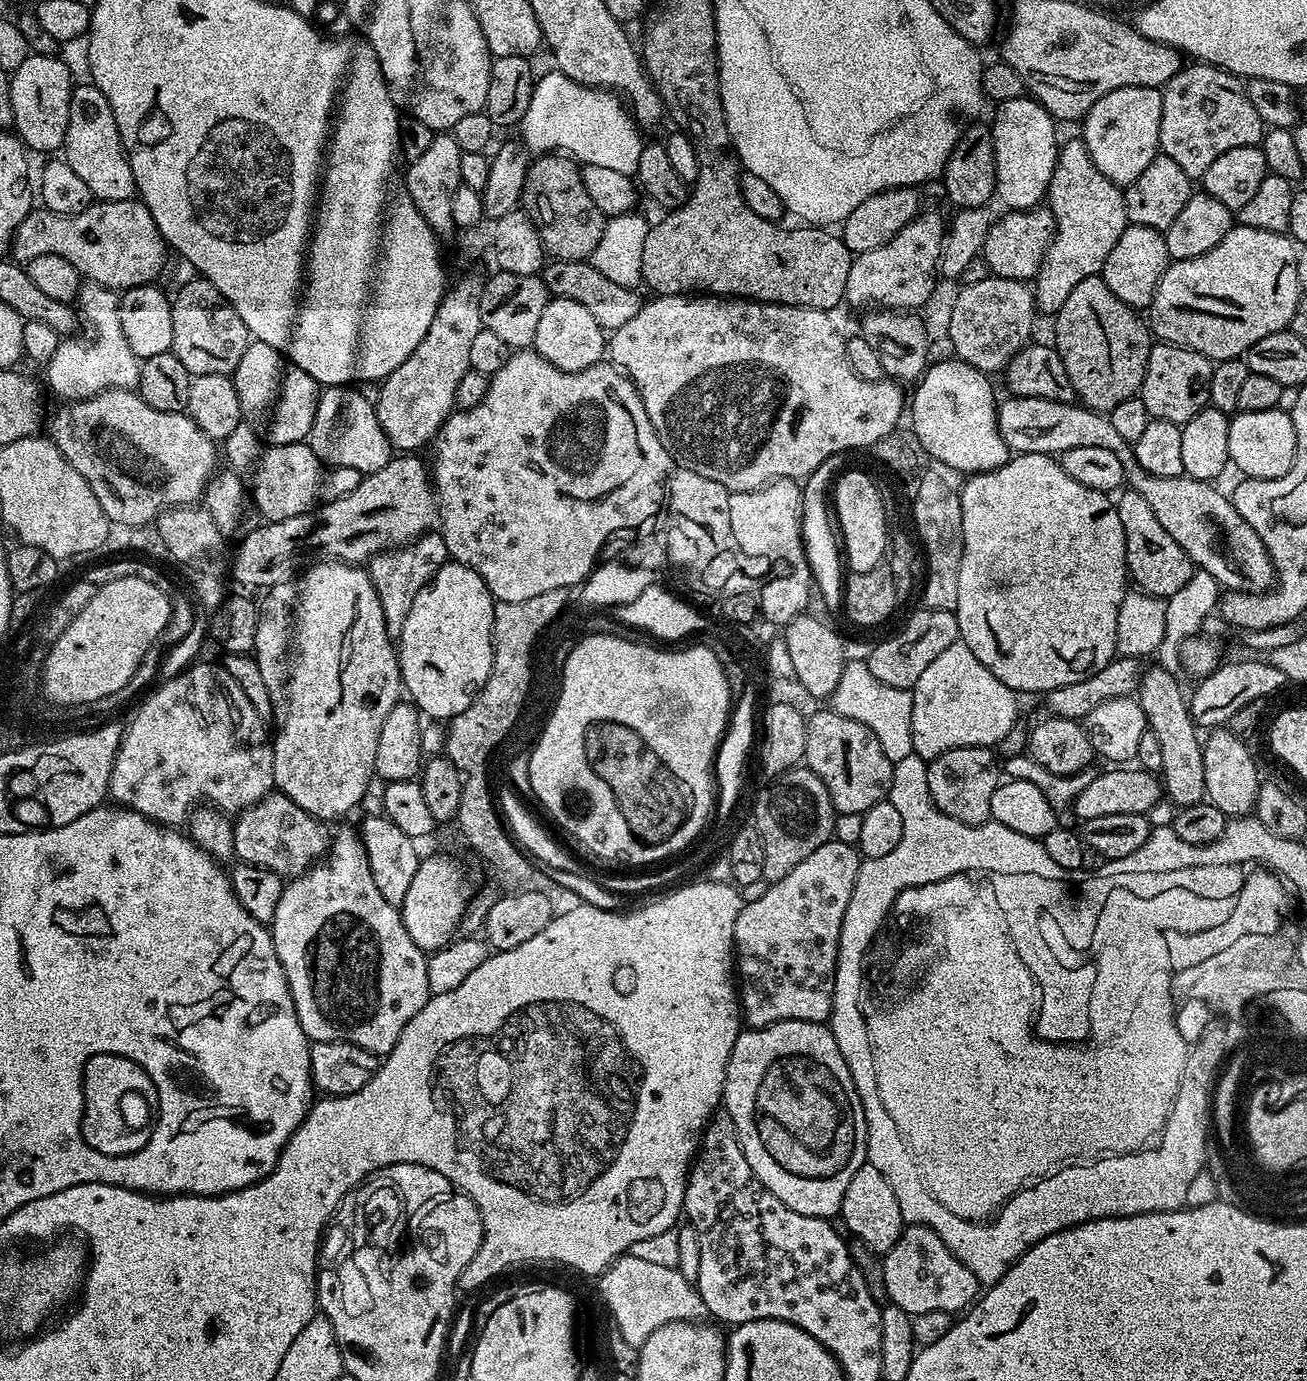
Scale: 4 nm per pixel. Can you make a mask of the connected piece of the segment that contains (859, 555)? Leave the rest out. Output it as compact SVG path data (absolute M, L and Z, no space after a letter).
M843 472L834 480L834 520L842 541L842 556L852 572L874 570L890 547L888 512L884 509L879 486L866 473Z

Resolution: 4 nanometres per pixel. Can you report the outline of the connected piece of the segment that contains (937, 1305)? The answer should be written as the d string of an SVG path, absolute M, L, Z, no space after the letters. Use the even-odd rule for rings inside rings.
M920 1224L905 1227L899 1241L885 1253L882 1266L888 1300L911 1316L935 1310L952 1312L954 1302L951 1296L958 1296L962 1308L967 1307L975 1301L980 1290L974 1274L950 1253L938 1234Z

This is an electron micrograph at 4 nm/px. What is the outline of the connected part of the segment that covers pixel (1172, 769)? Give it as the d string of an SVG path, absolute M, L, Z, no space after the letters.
M1159 666L1145 667L1140 673L1140 687L1136 689L1134 696L1144 711L1147 731L1158 738L1158 746L1162 749L1159 775L1162 777L1163 791L1167 799L1169 796L1173 800L1173 805L1185 808L1205 799L1206 774L1202 762L1202 736L1197 724L1192 721L1189 697L1180 689L1180 685L1176 678Z

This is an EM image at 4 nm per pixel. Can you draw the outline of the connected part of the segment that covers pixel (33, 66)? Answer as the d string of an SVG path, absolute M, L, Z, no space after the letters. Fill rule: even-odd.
M29 54L26 62L11 73L11 78L10 102L14 106L15 135L24 141L25 149L33 153L59 153L64 146L66 122L70 118L70 98L74 87L71 70L56 56Z

